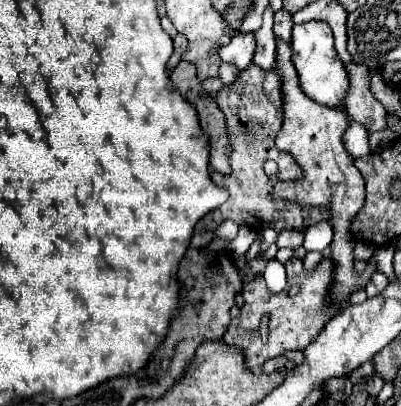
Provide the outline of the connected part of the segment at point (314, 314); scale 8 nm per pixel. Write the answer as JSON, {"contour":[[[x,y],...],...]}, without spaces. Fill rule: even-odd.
{"contour":[[[291,258],[285,264],[285,270],[287,270],[287,290],[279,294],[271,294],[267,290],[263,276],[257,276],[255,280],[243,286],[245,306],[241,308],[241,314],[231,320],[229,330],[223,336],[227,344],[233,344],[243,350],[245,364],[249,370],[259,370],[265,360],[281,356],[287,350],[307,348],[313,342],[313,338],[319,334],[319,330],[325,326],[325,322],[329,322],[331,316],[335,316],[341,310],[327,296],[331,292],[333,274],[335,274],[335,262],[331,258],[323,258],[319,268],[311,274],[305,274],[299,258]],[[263,314],[271,314],[267,342],[261,342],[261,336],[259,336],[259,320]]]}

